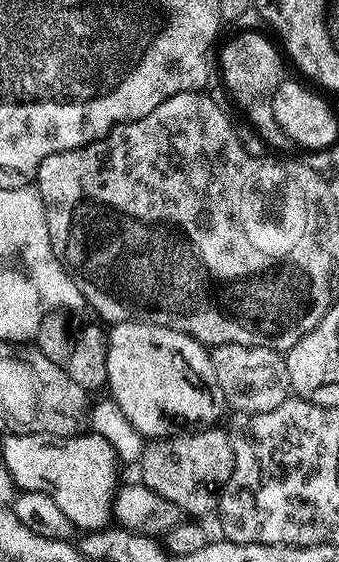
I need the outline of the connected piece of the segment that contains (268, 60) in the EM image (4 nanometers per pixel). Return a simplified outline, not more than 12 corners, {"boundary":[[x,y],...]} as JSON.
{"boundary":[[239,33],[218,50],[219,73],[243,117],[276,154],[297,146],[277,124],[281,49]]}

